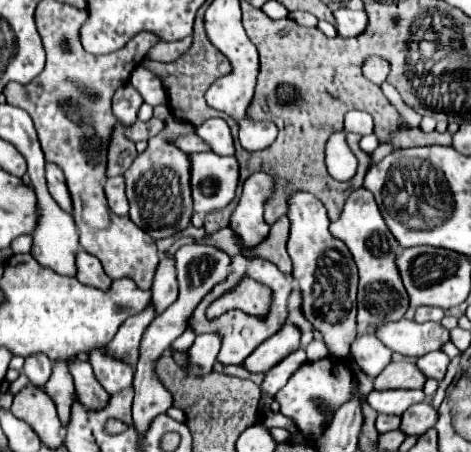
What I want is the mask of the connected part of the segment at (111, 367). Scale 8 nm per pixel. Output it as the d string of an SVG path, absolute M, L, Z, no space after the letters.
M107 347L103 349L91 349L89 363L93 365L97 381L103 385L103 389L113 395L119 393L125 387L131 387L133 383L133 367L125 361L119 361L107 353Z

